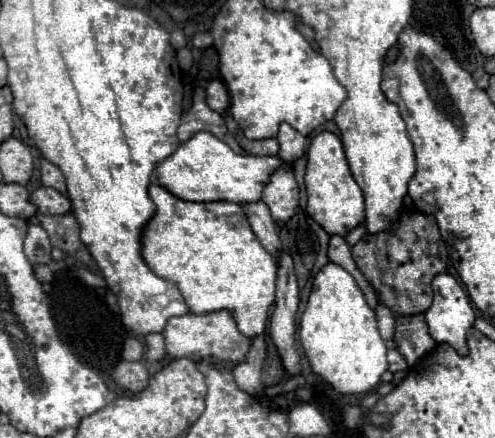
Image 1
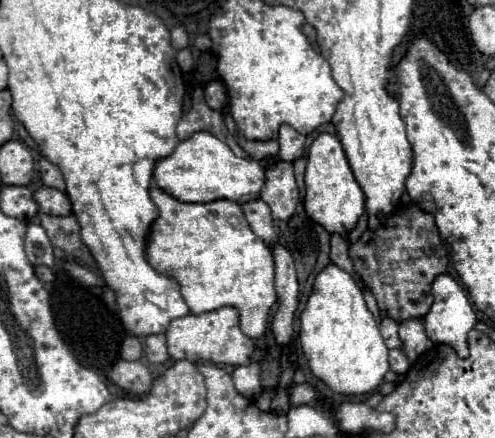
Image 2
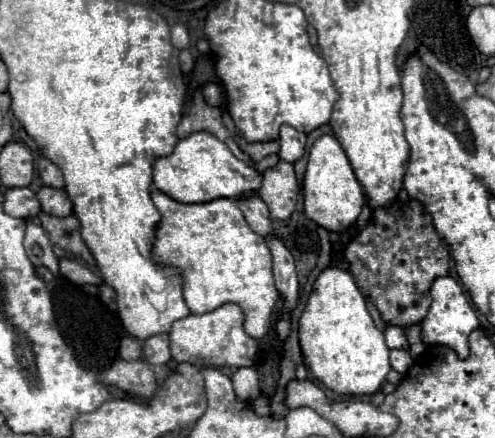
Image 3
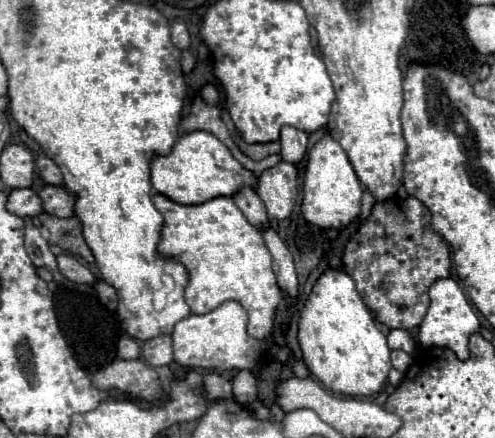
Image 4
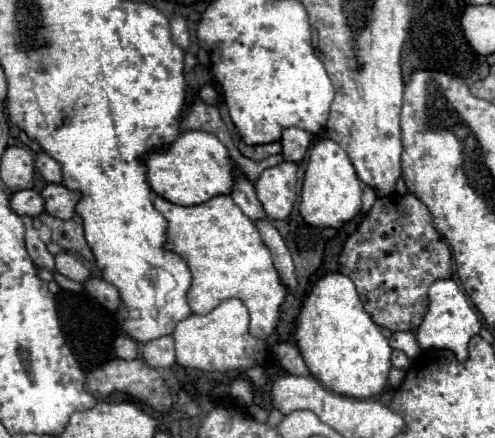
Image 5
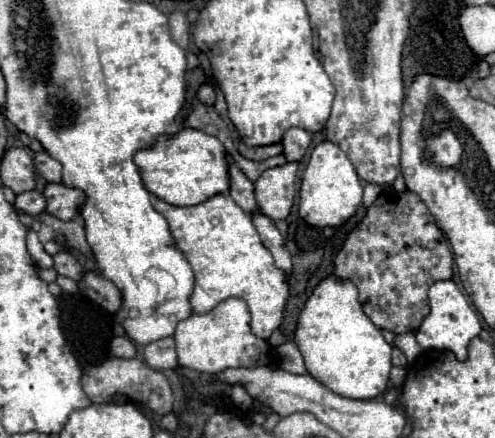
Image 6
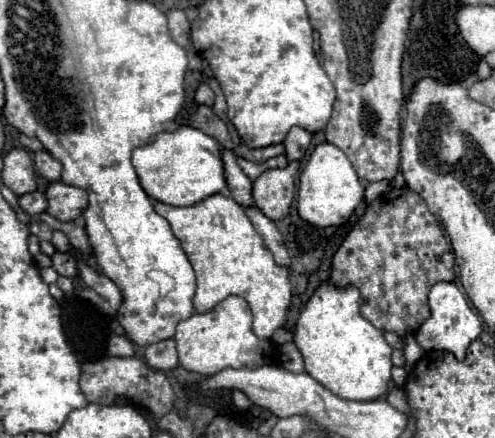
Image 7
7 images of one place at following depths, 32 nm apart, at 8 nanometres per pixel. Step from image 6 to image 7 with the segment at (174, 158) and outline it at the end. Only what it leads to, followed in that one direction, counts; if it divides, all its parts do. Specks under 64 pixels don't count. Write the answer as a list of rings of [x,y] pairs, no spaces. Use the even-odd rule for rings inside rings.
[[[182,126],[176,132],[158,134],[154,142],[134,150],[132,164],[146,194],[170,206],[192,206],[212,194],[226,192],[222,144],[192,126]]]

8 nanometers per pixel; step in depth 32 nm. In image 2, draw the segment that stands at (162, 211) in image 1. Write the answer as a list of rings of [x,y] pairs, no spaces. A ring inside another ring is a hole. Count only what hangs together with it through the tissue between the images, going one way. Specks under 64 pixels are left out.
[[[158,186],[150,188],[150,198],[158,206],[158,218],[152,222],[146,240],[146,256],[150,266],[162,276],[168,276],[180,284],[180,292],[192,314],[212,312],[222,306],[236,308],[242,332],[254,340],[260,338],[266,332],[270,308],[276,302],[274,258],[272,252],[264,246],[264,242],[250,230],[242,208],[230,200],[216,200],[208,204],[180,202]]]

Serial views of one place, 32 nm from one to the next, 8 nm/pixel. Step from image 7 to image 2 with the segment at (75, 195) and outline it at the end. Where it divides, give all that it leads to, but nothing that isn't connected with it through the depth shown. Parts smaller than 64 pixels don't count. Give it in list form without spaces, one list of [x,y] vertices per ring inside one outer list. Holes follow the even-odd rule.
[[[42,186],[34,192],[34,200],[40,206],[40,212],[52,214],[52,216],[66,216],[72,212],[72,204],[68,196],[56,188]]]

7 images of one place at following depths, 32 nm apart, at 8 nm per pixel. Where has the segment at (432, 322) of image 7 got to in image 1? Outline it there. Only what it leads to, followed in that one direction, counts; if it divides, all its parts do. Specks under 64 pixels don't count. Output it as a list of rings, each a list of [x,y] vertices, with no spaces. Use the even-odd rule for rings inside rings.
[[[438,274],[432,280],[432,290],[436,290],[436,294],[434,294],[432,306],[426,310],[426,322],[428,322],[430,336],[436,342],[452,344],[456,348],[456,352],[460,352],[460,356],[466,356],[468,354],[466,332],[468,332],[468,328],[474,326],[474,318],[476,318],[466,292],[462,290],[462,286],[458,284],[458,280],[452,274]]]

